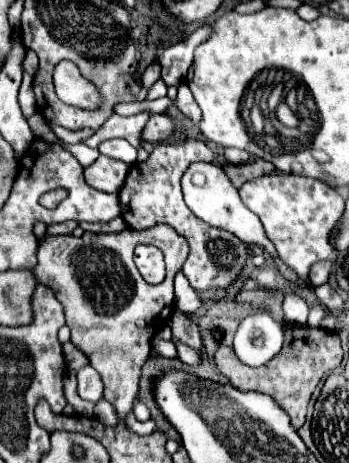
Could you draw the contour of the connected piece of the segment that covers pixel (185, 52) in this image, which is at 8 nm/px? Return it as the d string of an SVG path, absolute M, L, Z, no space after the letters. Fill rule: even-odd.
M202 25L200 29L196 29L190 37L186 37L180 43L174 43L166 49L162 49L162 53L158 55L158 63L162 65L160 71L160 79L164 79L164 83L170 87L178 87L184 83L186 73L194 61L194 49L206 41L210 37L210 25Z

